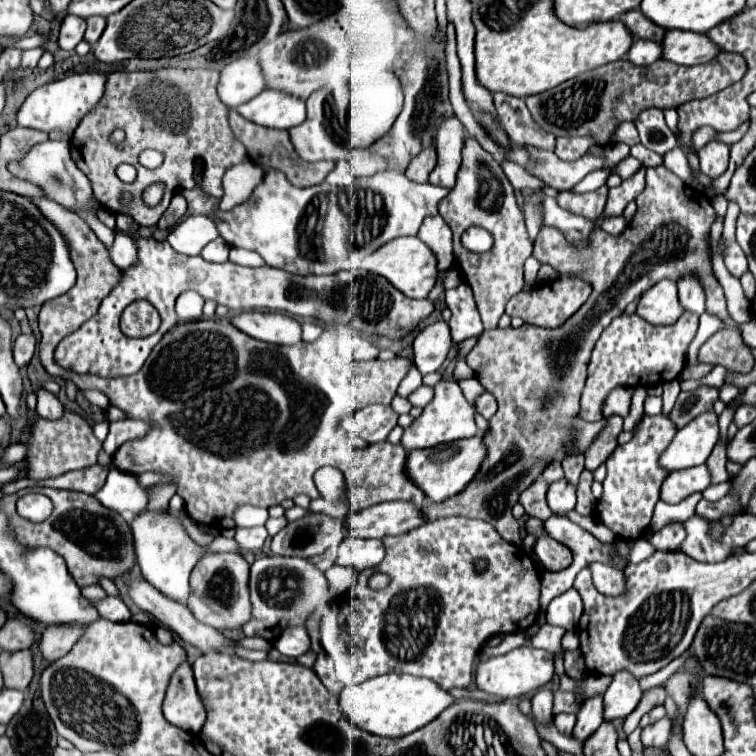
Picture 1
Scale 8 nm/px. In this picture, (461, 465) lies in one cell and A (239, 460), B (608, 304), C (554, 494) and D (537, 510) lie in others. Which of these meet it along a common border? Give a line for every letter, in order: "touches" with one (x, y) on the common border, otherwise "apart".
A: touches (411, 480)
B: touches (470, 479)
C: apart
D: apart

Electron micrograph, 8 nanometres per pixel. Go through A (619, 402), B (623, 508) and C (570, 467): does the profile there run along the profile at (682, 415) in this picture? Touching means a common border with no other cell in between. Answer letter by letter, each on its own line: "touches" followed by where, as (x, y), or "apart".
A: apart
B: touches (673, 421)
C: apart

